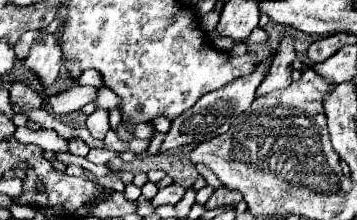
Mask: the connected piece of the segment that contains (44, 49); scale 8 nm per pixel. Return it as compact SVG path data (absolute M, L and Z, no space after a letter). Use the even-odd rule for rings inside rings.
M42 30L32 44L30 54L24 60L24 66L40 80L42 88L50 88L58 78L60 58L62 58L62 52L60 52L60 46L56 46L56 36L54 34L46 36ZM40 38L44 38L42 44L38 44Z

